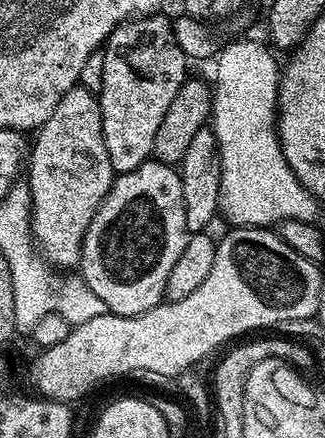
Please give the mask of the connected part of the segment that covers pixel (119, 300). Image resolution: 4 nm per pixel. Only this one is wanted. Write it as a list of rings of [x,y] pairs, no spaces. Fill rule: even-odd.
[[[148,161],[137,169],[116,174],[109,193],[101,201],[81,245],[78,274],[101,301],[105,301],[112,315],[140,315],[153,309],[165,299],[165,281],[173,269],[188,237],[185,225],[185,196],[181,194],[181,177],[170,163]]]

